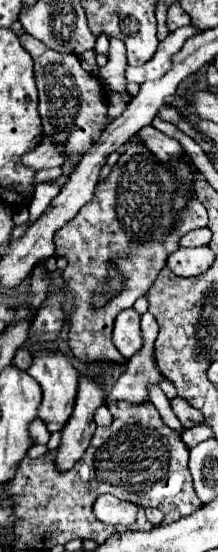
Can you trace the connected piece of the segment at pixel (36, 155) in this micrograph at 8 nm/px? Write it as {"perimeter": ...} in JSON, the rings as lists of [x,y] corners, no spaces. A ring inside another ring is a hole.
{"perimeter":[[[43,139],[35,151],[29,151],[21,157],[21,163],[33,171],[41,171],[41,169],[51,169],[51,167],[59,167],[63,165],[63,149],[61,147],[53,147],[49,145],[47,139]]]}

